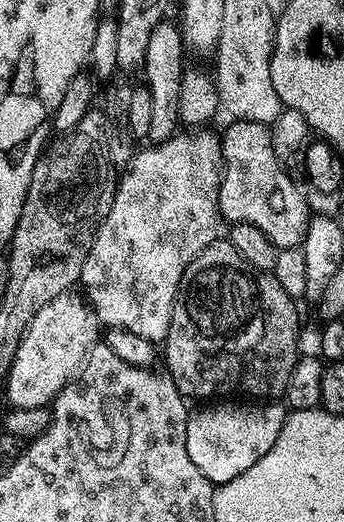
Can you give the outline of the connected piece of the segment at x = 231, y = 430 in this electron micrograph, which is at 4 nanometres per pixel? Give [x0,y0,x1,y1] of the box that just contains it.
[186,401,286,485]

